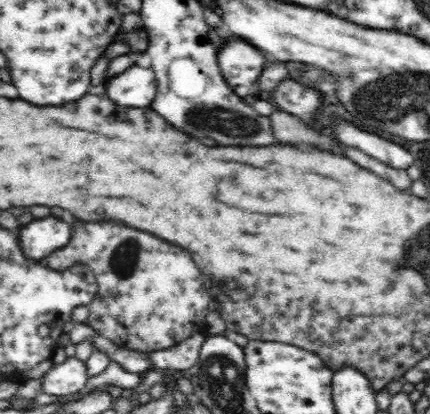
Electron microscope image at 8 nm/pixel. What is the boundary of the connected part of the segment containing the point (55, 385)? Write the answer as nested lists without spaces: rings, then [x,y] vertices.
[[[68,357],[63,364],[51,367],[43,377],[42,392],[61,397],[82,390],[90,376],[83,361]]]

